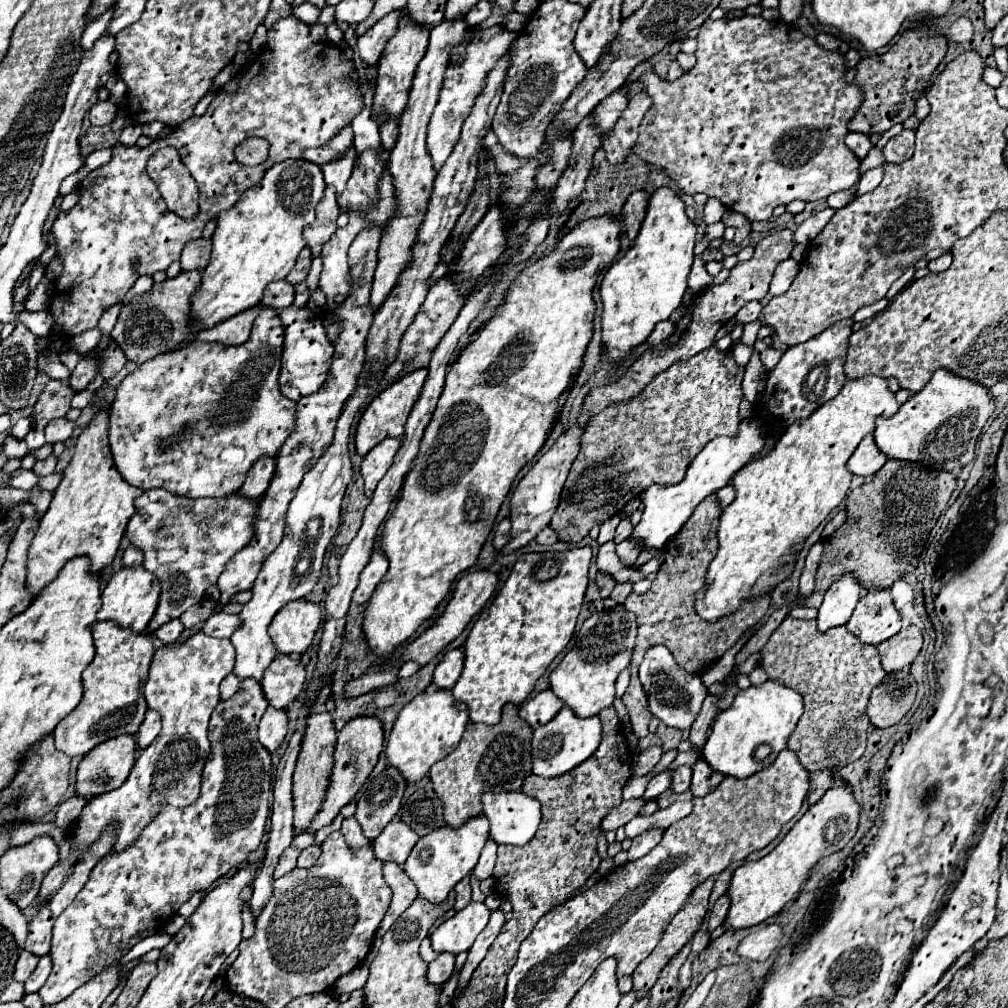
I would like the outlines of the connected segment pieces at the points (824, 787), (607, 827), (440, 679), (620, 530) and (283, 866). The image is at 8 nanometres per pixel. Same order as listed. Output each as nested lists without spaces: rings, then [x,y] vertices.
[[[823,769],[823,771],[811,773],[811,787],[807,793],[809,803],[817,803],[821,799],[821,795],[825,795],[831,787],[833,787],[833,773],[831,771]]]
[[[629,799],[629,801],[623,801],[619,807],[611,809],[603,821],[601,821],[601,829],[603,831],[617,831],[619,827],[627,825],[635,815],[639,815],[639,809],[645,805],[643,799]]]
[[[453,649],[449,653],[445,653],[443,661],[435,667],[435,675],[433,675],[433,685],[437,689],[453,689],[459,675],[463,669],[463,653],[461,649]]]
[[[623,517],[623,519],[621,519],[621,523],[619,523],[619,527],[617,527],[617,533],[615,533],[615,543],[625,541],[625,539],[631,535],[631,531],[633,531],[631,519],[629,519],[629,517]]]
[[[289,847],[287,851],[283,851],[283,855],[281,855],[281,859],[279,859],[279,865],[277,865],[277,869],[275,869],[275,877],[283,877],[283,875],[287,875],[289,871],[293,871],[295,865],[297,865],[299,853],[301,853],[301,851],[299,851],[297,847]]]

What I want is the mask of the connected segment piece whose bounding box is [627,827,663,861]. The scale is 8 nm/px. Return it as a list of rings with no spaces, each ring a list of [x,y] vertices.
[[[657,827],[647,829],[643,835],[639,835],[639,837],[633,841],[631,849],[627,851],[629,861],[635,861],[635,859],[639,859],[639,857],[645,857],[645,855],[661,841],[661,837],[663,837],[663,829],[657,829]]]

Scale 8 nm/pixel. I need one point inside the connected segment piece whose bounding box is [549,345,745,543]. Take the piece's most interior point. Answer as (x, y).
(652, 438)

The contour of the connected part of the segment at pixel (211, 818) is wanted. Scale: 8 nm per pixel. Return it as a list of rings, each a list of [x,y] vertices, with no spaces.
[[[245,679],[241,681],[241,689],[237,691],[235,697],[231,697],[229,701],[221,701],[213,715],[211,715],[211,721],[209,721],[209,741],[211,741],[211,753],[209,753],[209,759],[203,767],[203,783],[201,783],[201,795],[199,799],[189,805],[189,807],[163,807],[163,811],[159,811],[159,815],[155,815],[155,819],[151,819],[151,823],[147,827],[143,827],[143,831],[139,833],[139,839],[135,839],[135,843],[131,843],[131,847],[127,847],[127,851],[123,851],[123,855],[105,855],[91,871],[85,887],[79,891],[79,895],[75,897],[75,901],[59,915],[59,919],[55,921],[55,927],[53,927],[53,941],[51,941],[51,963],[53,963],[53,969],[51,969],[51,975],[45,983],[45,987],[41,989],[41,1001],[43,1005],[55,1005],[55,1003],[61,1003],[63,999],[67,999],[79,985],[87,983],[89,979],[93,979],[95,975],[103,973],[107,967],[113,967],[113,965],[119,965],[121,959],[127,955],[127,951],[137,945],[141,939],[153,935],[155,931],[163,929],[171,917],[177,915],[177,909],[193,897],[193,893],[201,891],[201,889],[207,889],[213,881],[217,881],[219,877],[223,877],[229,869],[241,865],[247,855],[251,851],[255,851],[261,843],[261,837],[265,833],[265,821],[269,817],[269,793],[271,793],[271,777],[269,777],[269,769],[271,769],[271,755],[265,747],[261,747],[261,743],[257,741],[257,725],[267,709],[267,699],[261,691],[261,685],[255,681],[255,679]]]

